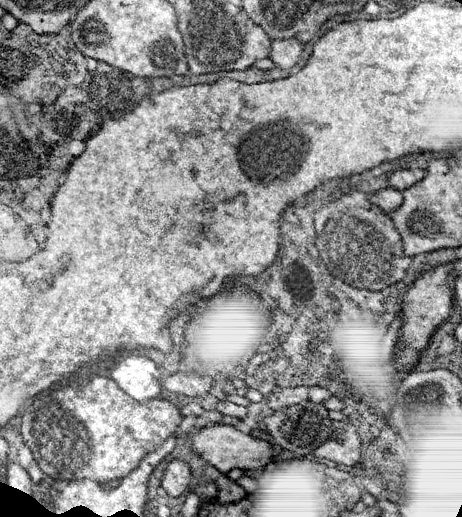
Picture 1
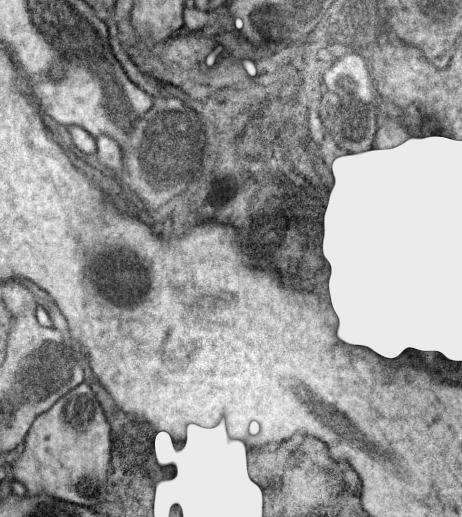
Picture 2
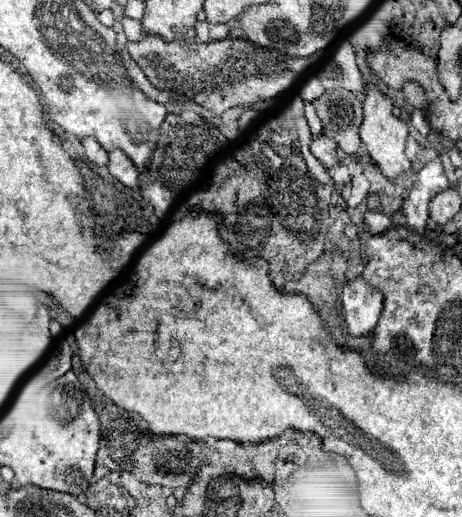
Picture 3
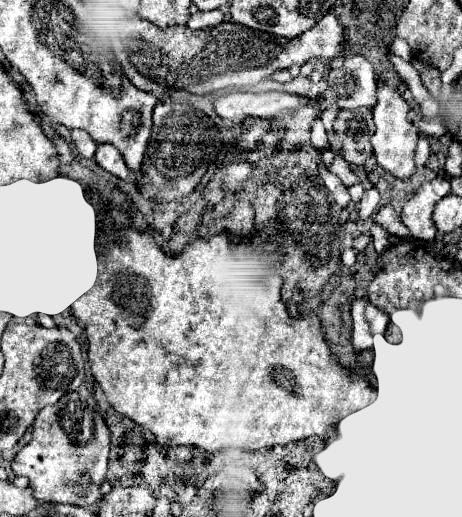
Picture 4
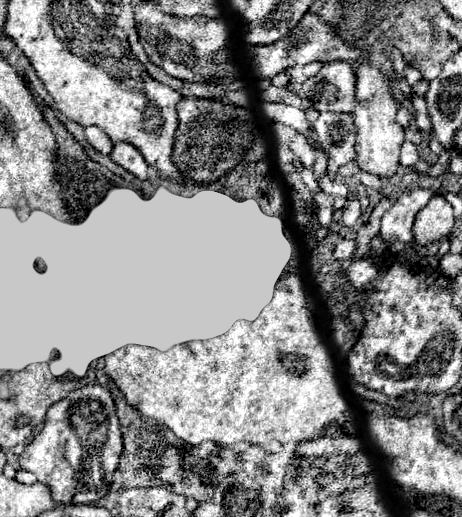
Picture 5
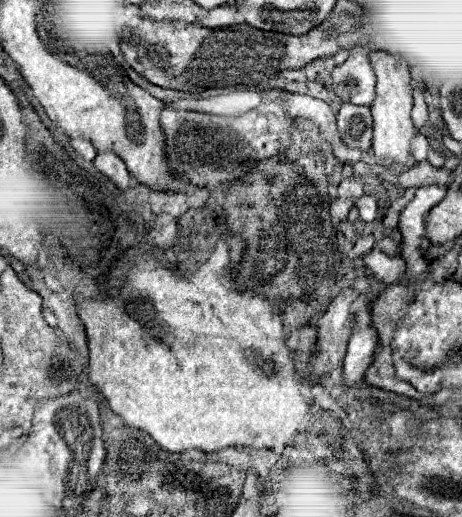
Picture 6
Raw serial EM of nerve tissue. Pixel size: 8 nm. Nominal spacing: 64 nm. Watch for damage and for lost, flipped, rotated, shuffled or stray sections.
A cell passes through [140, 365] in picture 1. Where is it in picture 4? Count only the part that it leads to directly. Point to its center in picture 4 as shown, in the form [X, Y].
[369, 324]

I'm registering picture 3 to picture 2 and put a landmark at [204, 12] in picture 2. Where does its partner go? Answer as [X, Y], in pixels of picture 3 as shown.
[216, 23]

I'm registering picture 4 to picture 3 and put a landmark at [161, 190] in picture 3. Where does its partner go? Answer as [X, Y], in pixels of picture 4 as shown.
[147, 176]

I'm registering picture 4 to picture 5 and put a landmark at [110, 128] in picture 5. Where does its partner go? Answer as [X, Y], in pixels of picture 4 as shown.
[94, 133]

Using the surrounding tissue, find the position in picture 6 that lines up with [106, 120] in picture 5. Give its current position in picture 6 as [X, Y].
[90, 125]

